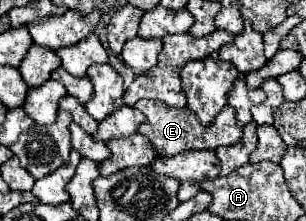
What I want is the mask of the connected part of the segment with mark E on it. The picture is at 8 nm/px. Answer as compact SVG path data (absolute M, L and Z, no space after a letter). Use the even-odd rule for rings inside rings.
M140 100L138 104L134 104L134 108L138 108L146 116L146 122L138 126L138 132L148 138L158 156L174 156L186 150L210 150L218 146L232 146L242 138L242 128L236 124L234 110L230 110L230 106L224 106L210 126L204 126L192 114L192 110L188 108L178 110L158 100Z

